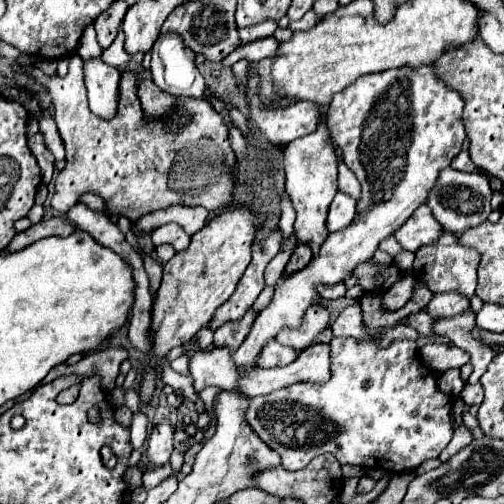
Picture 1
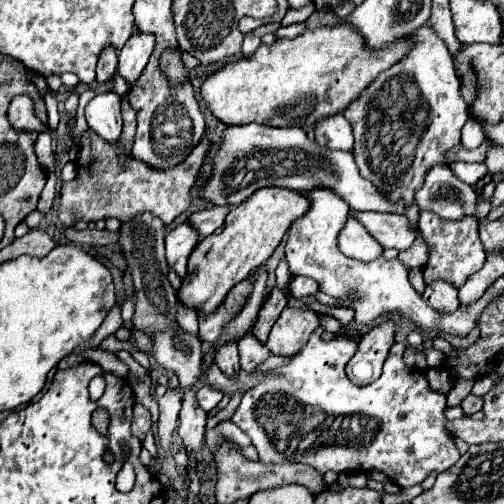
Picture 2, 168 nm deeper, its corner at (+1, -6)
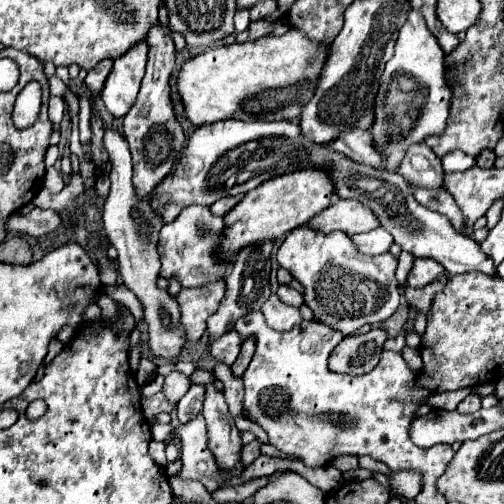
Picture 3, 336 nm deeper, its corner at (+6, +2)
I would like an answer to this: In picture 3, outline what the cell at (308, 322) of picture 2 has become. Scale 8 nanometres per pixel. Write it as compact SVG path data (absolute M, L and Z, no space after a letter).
M272 294L272 296L264 302L262 314L264 314L268 326L274 328L274 330L280 330L280 332L284 332L284 330L288 330L288 328L294 328L294 326L302 320L298 308L280 302L280 298L278 298L276 294Z

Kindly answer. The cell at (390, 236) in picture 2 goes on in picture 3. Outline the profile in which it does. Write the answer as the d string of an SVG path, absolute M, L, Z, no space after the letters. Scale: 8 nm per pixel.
M334 198L330 208L326 208L320 216L314 216L308 224L304 224L304 228L314 228L322 234L340 230L348 236L370 232L376 226L380 226L378 218L368 208L364 208L358 200L344 198Z

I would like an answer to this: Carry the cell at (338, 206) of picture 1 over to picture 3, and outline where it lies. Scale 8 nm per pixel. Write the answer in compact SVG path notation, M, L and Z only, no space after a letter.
M374 228L372 232L366 232L366 234L356 234L352 236L352 242L358 246L362 254L368 254L368 256L384 254L394 244L392 236L384 228Z

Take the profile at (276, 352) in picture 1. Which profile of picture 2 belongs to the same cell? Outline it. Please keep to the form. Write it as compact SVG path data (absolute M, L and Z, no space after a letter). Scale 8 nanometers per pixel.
M249 332L239 340L239 356L241 356L241 368L245 372L253 372L261 362L265 362L271 356L271 352L263 342L259 342Z

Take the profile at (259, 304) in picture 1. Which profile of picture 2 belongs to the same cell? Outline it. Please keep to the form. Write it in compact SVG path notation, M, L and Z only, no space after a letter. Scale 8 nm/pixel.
M317 314L320 319L320 325L325 328L326 331L336 334L341 333L340 322L332 316Z

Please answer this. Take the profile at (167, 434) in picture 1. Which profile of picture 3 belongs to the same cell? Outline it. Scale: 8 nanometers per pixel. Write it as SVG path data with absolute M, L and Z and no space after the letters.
M170 372L170 374L164 378L164 388L162 388L162 392L166 394L168 400L178 402L178 400L184 396L184 392L188 392L188 388L190 388L190 382L188 382L188 378L186 378L182 372Z

